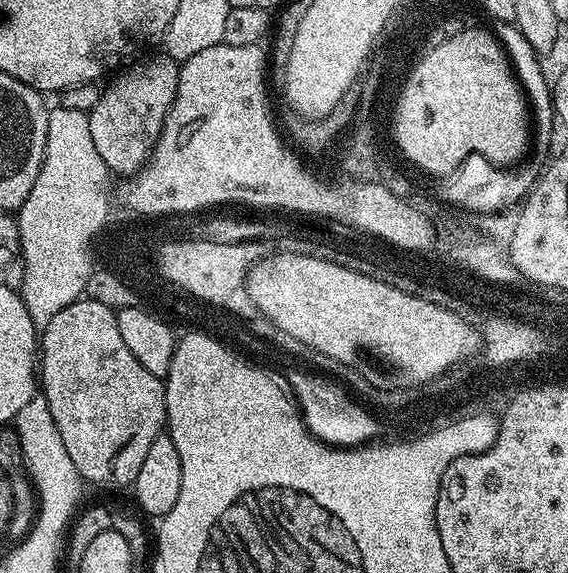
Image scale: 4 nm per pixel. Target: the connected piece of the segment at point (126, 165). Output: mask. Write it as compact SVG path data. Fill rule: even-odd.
M159 55L147 61L137 61L130 63L135 65L127 64L117 74L119 77L99 92L96 107L92 107L88 114L92 143L114 175L133 175L150 160L162 130L162 120L168 115L178 90L180 65L174 58Z

